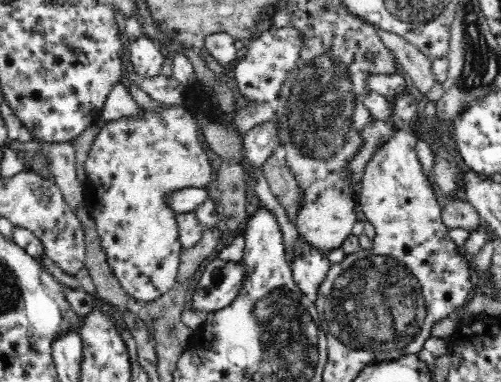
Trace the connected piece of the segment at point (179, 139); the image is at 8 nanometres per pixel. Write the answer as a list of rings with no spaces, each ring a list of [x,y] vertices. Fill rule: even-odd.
[[[202,50],[200,55],[205,67],[212,73],[213,83],[198,80],[184,86],[183,99],[179,103],[160,103],[158,111],[141,107],[138,116],[108,121],[94,138],[86,159],[88,200],[85,202],[94,217],[96,232],[100,237],[107,263],[125,292],[139,301],[159,300],[175,286],[182,249],[177,229],[177,214],[168,203],[168,198],[190,186],[206,188],[210,184],[212,163],[208,163],[208,146],[200,138],[205,123],[209,121],[212,123],[219,120],[221,124],[229,125],[229,122],[222,122],[221,104],[218,103],[220,97],[216,93],[220,86],[224,88],[224,84],[232,85],[228,70],[212,53]]]

